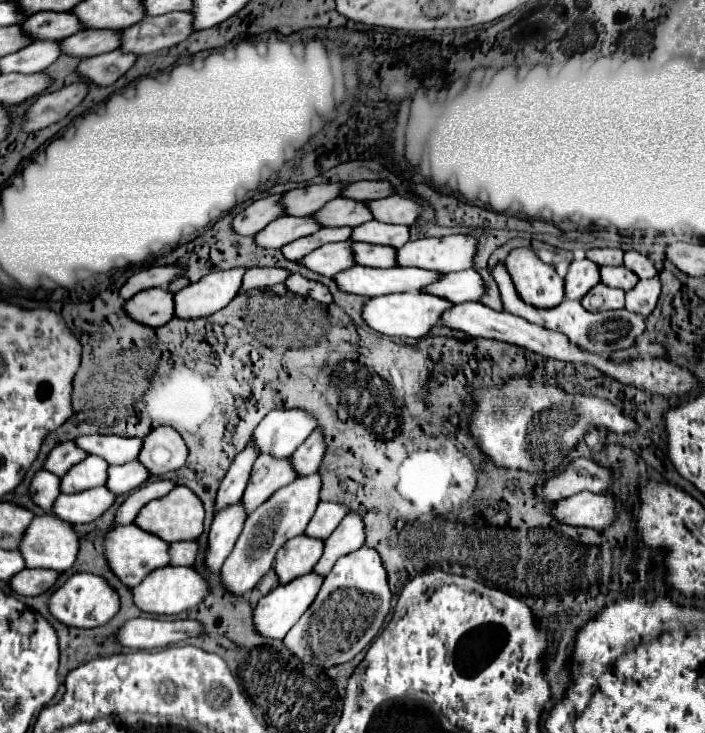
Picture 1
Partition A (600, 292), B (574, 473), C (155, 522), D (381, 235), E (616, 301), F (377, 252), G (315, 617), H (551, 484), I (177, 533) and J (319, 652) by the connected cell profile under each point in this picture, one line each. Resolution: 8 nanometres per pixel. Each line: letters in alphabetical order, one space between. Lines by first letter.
A E
B H
C I
D
F
G J

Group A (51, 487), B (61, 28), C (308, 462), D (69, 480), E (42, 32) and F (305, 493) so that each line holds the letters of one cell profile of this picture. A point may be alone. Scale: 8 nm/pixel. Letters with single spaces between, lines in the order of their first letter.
A
B E
C
D
F

